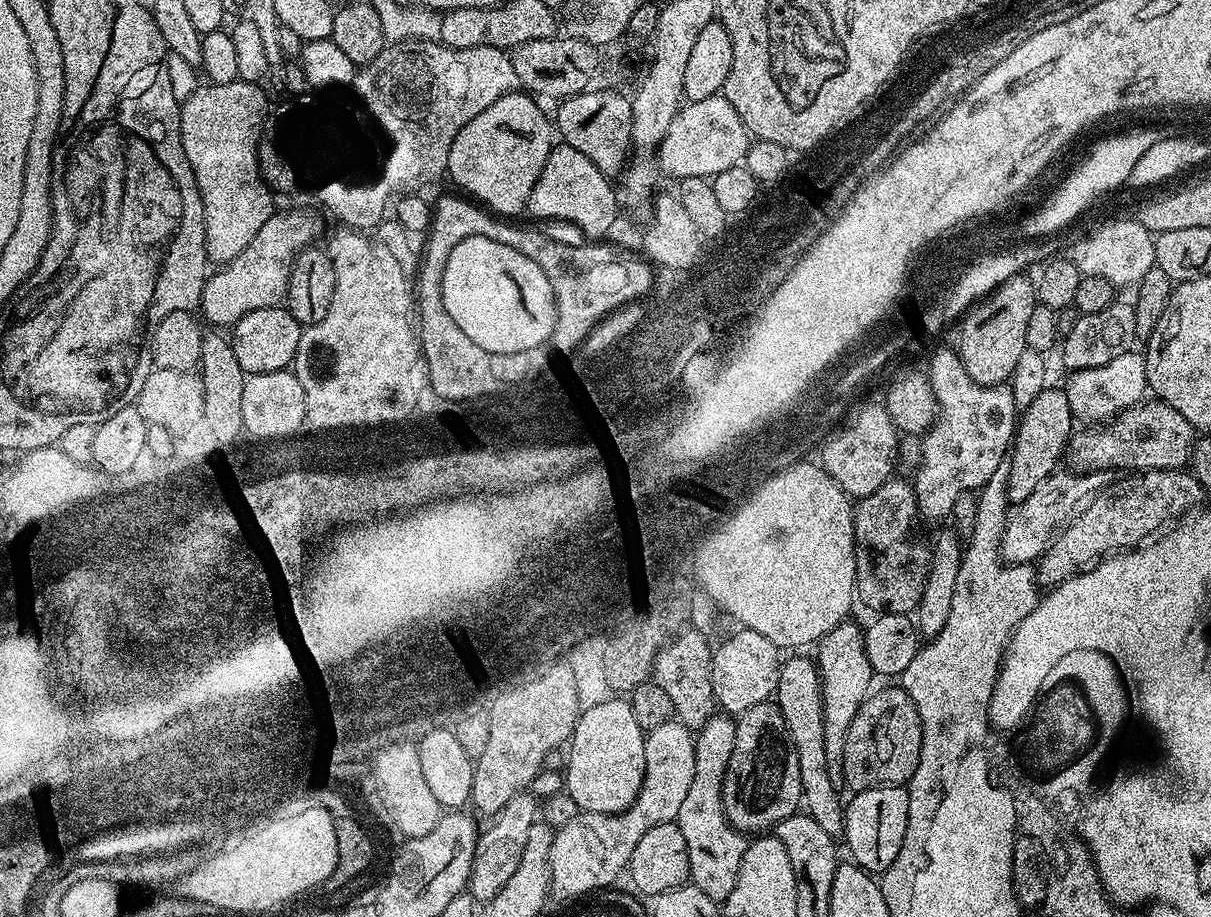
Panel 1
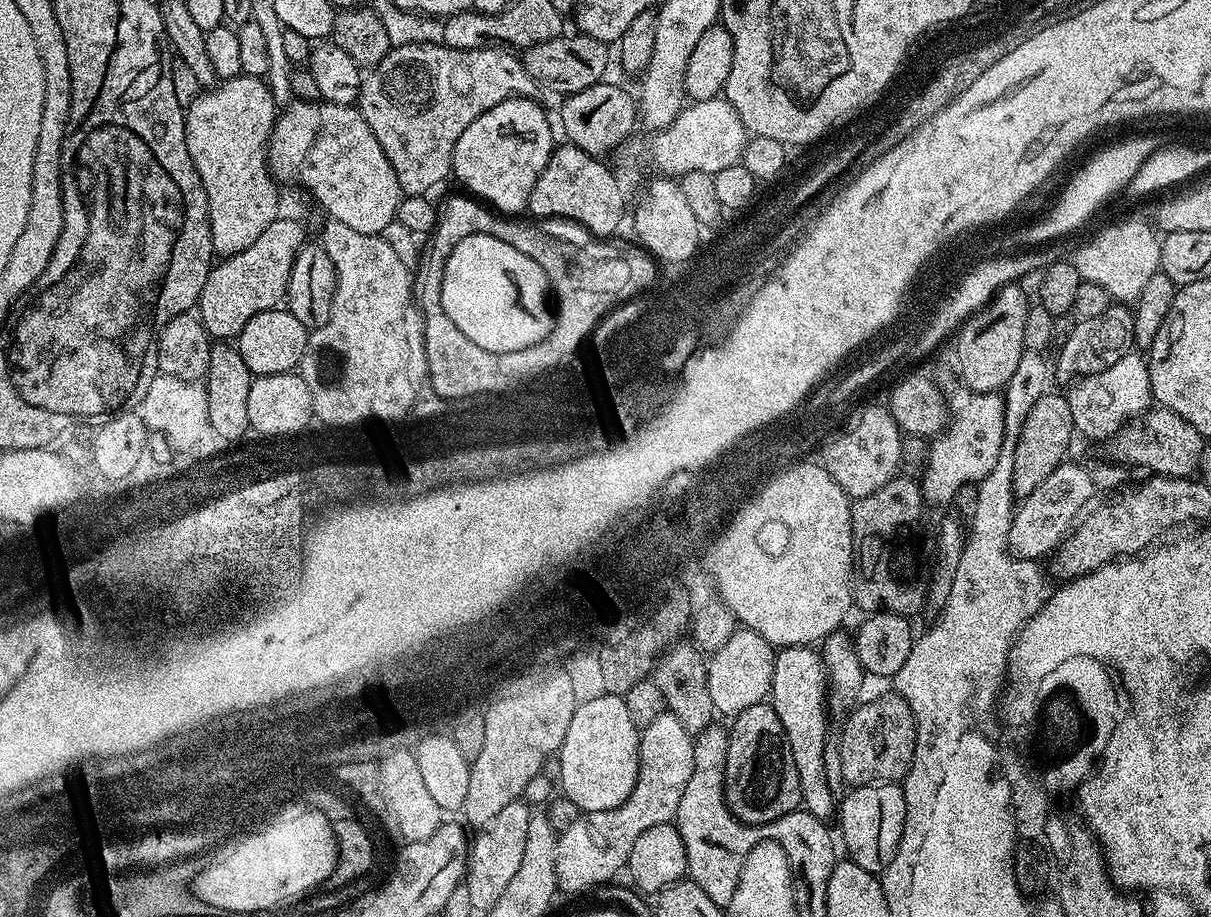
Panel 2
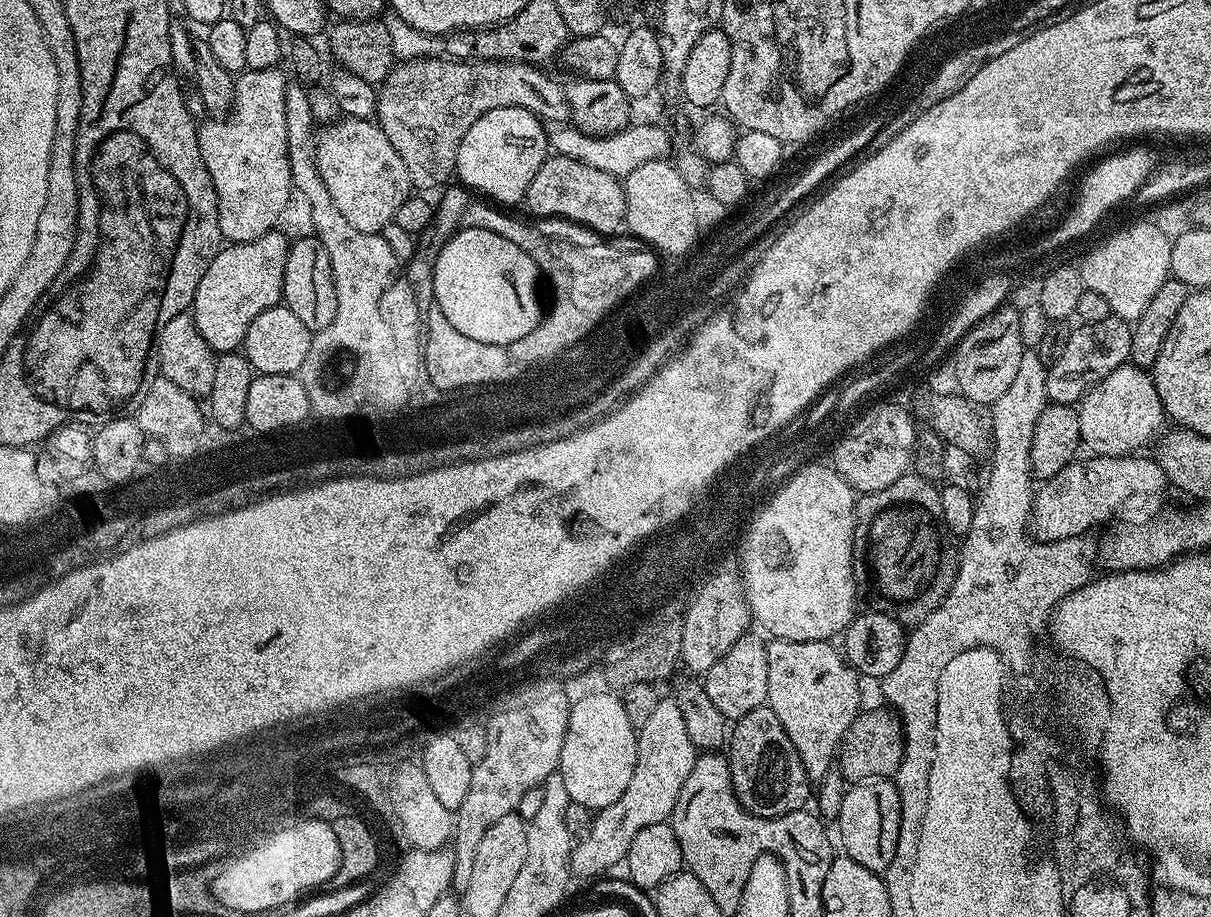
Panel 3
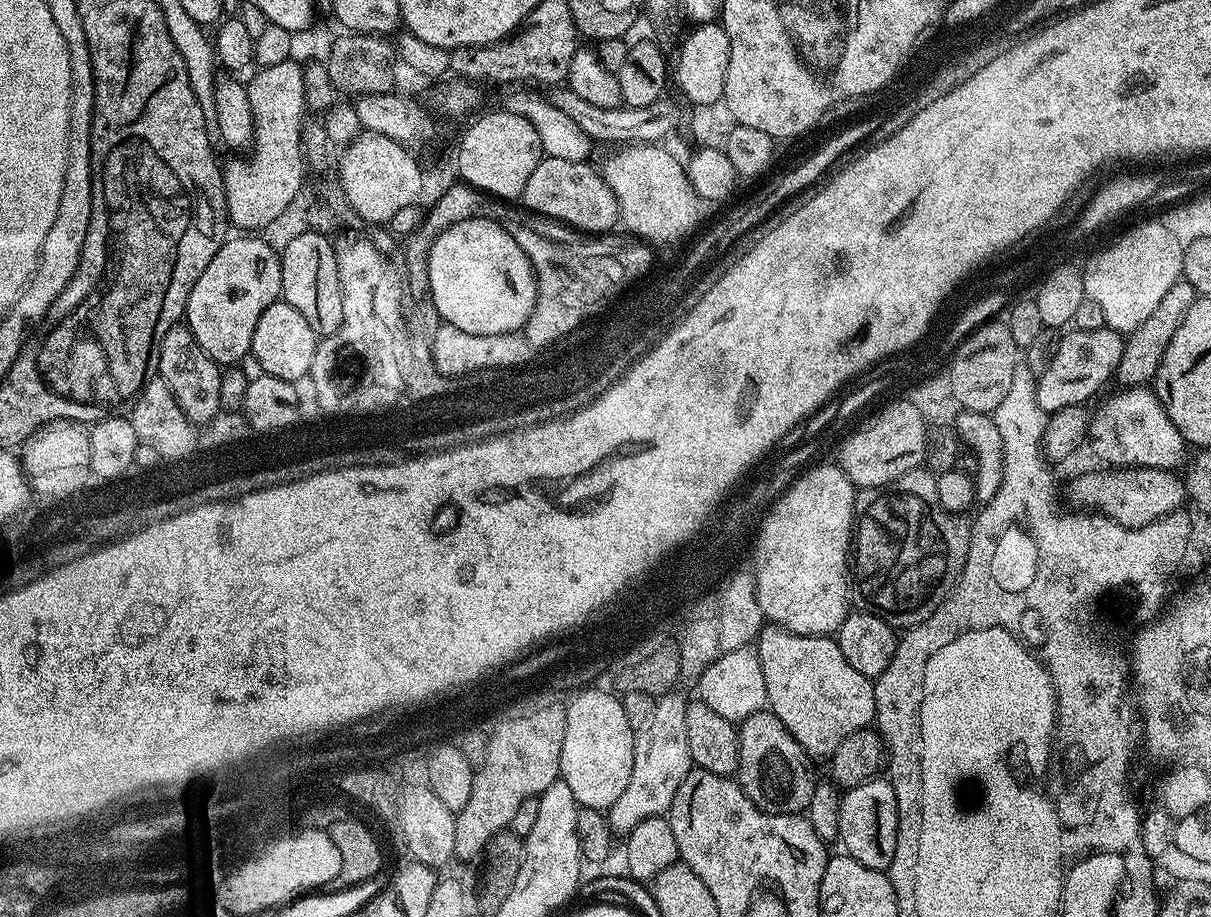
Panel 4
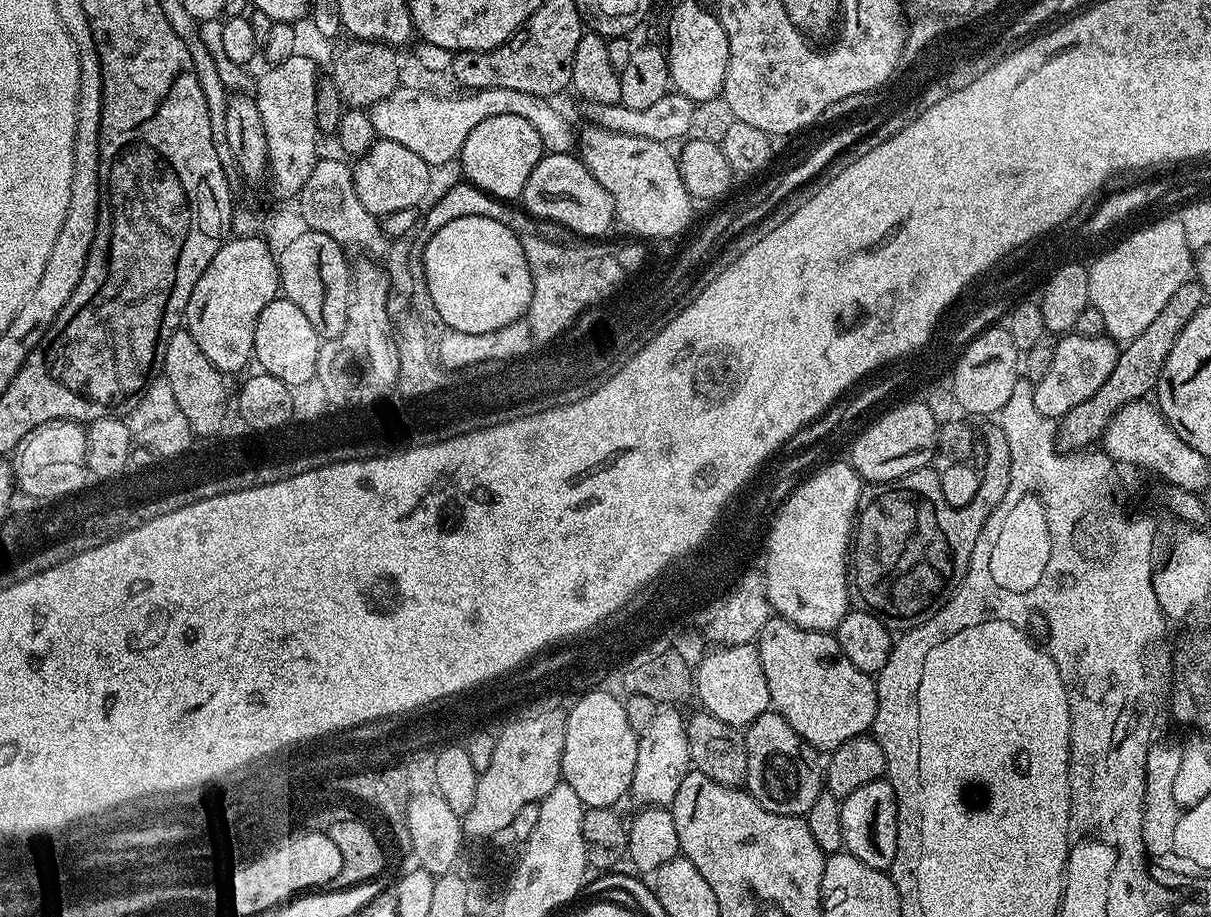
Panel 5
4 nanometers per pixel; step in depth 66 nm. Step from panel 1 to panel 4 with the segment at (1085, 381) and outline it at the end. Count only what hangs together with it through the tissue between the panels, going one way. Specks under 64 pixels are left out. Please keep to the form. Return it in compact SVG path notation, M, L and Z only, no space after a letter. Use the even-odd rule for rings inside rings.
M1128 386L1120 391L1124 392L1114 393L1096 413L1091 413L1090 444L1092 440L1093 454L1113 469L1179 469L1186 460L1186 445L1155 391L1148 386Z

